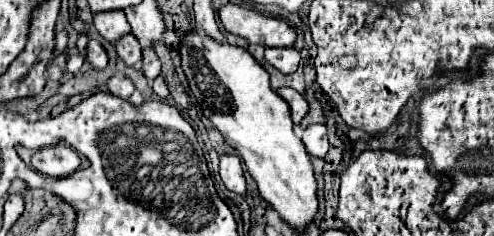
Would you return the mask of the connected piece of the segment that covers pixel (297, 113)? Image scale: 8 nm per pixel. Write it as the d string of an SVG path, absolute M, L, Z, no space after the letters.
M279 88L277 94L289 104L291 108L291 118L293 118L293 124L299 124L303 120L303 116L309 112L309 104L307 100L293 88Z

